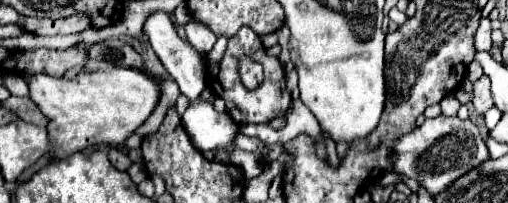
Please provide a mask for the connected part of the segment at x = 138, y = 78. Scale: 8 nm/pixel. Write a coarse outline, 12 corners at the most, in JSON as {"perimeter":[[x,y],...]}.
{"perimeter":[[122,41],[88,55],[122,67],[36,73],[54,161],[156,133],[180,95]]}

